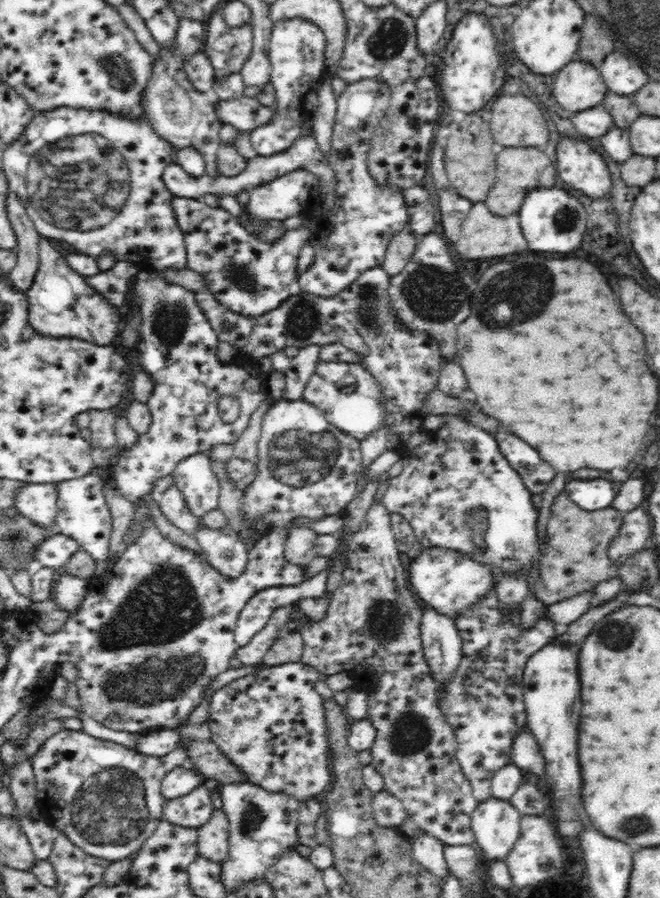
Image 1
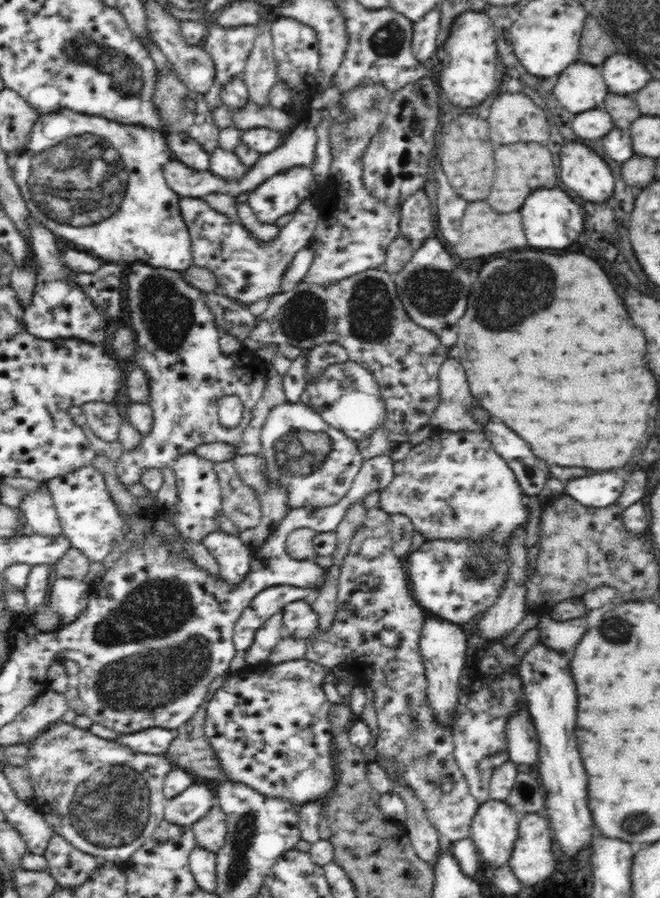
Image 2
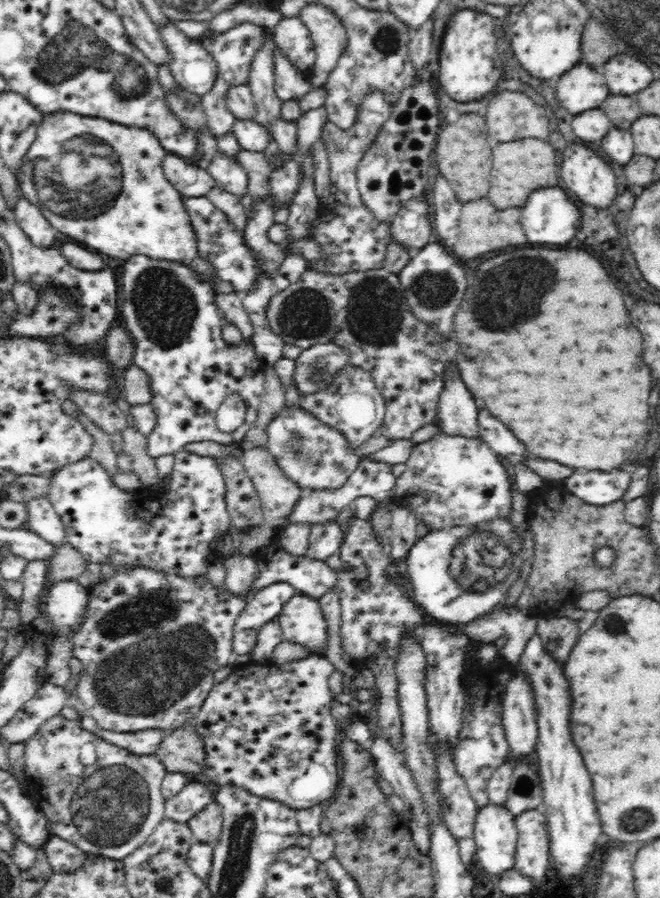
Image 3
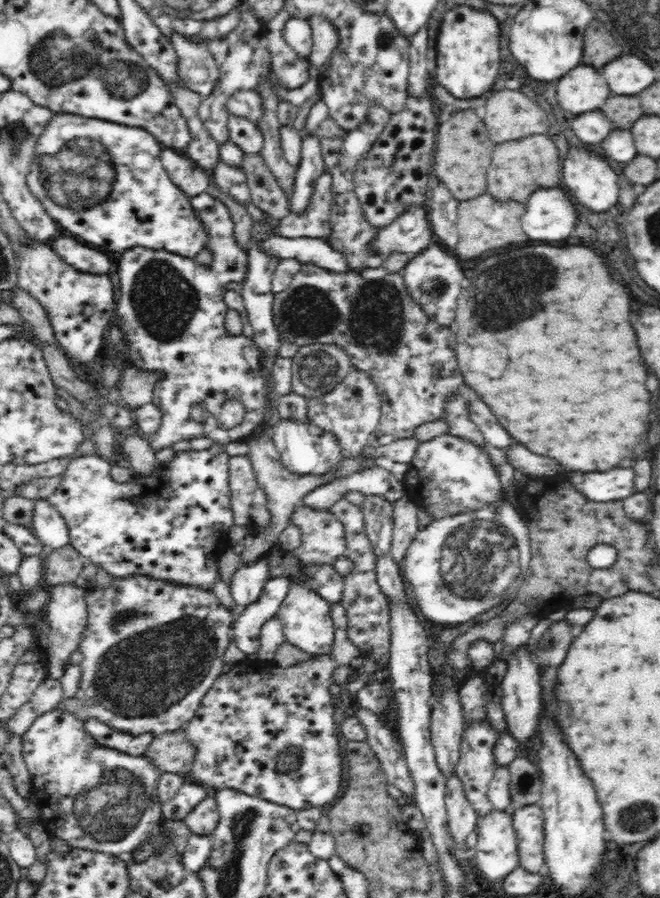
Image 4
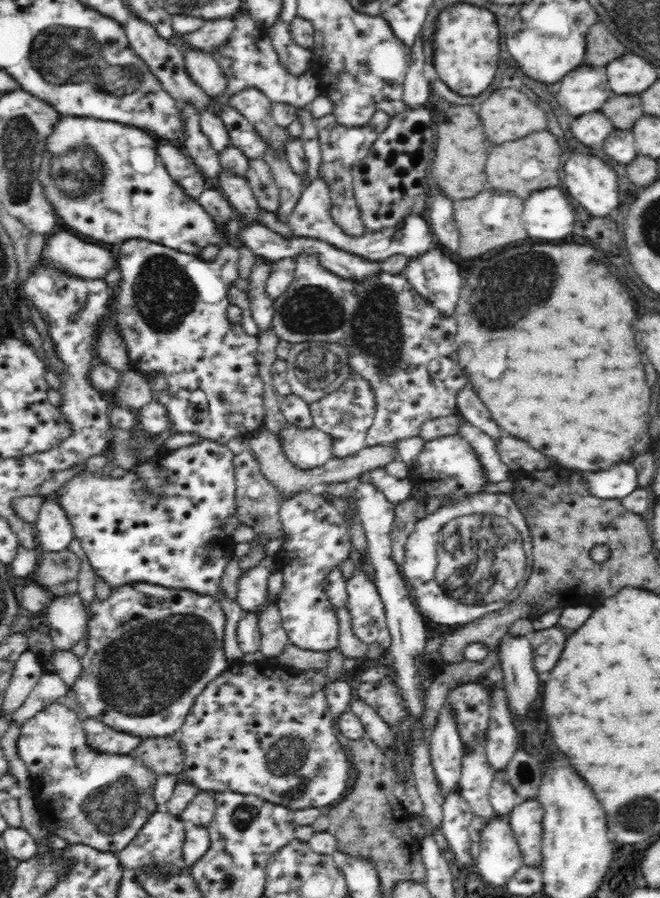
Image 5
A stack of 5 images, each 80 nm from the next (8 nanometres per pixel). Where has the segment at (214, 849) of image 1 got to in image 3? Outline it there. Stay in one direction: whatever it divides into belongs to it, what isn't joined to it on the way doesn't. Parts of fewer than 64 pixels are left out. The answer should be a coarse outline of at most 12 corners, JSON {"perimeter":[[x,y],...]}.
{"perimeter":[[214,800],[187,824],[197,842],[214,844],[223,822]]}

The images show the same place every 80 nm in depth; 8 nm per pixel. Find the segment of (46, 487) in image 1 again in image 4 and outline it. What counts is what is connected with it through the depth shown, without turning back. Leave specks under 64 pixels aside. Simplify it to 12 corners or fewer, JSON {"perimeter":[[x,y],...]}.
{"perimeter":[[48,499],[29,527],[47,551],[70,544],[68,525]]}

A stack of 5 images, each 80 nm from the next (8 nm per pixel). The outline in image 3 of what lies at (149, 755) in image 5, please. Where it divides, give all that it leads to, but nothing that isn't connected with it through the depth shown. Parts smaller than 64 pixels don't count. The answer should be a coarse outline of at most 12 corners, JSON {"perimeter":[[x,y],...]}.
{"perimeter":[[193,720],[168,732],[154,755],[167,772],[204,772]]}

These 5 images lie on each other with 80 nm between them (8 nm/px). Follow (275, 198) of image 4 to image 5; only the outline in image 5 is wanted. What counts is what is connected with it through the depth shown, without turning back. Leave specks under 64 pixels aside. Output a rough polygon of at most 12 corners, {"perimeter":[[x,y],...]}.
{"perimeter":[[248,159],[245,177],[268,212],[278,212],[280,192],[269,164]]}

